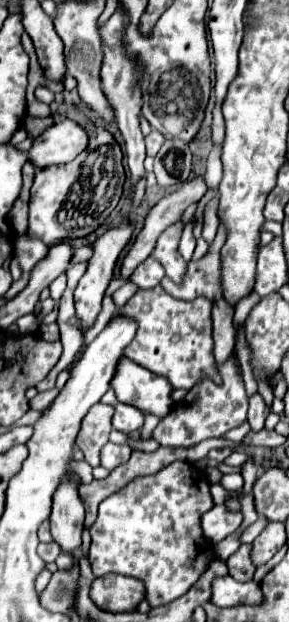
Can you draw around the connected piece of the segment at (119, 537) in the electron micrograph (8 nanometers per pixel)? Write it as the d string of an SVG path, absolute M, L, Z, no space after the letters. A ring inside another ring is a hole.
M171 462L167 468L139 476L123 486L119 492L111 494L99 504L97 520L91 526L91 550L89 560L95 576L105 576L109 572L121 576L133 576L147 584L149 606L163 606L171 600L183 596L191 584L203 574L211 556L211 544L201 532L201 516L213 508L213 498L209 492L207 474L199 468L191 468L189 462Z

